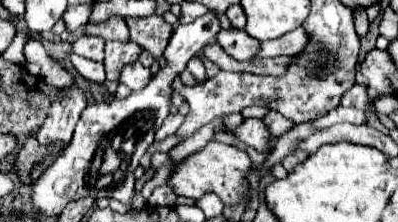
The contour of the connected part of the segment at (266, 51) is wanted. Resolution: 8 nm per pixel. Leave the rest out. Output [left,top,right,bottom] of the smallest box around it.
[257,28,311,58]

